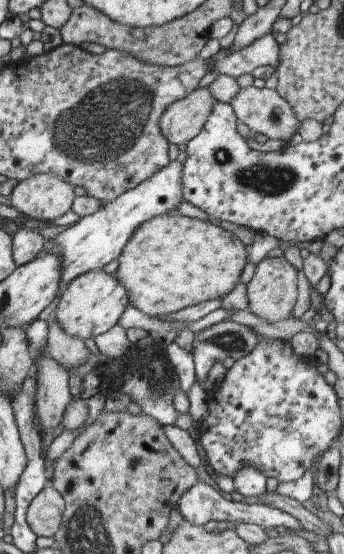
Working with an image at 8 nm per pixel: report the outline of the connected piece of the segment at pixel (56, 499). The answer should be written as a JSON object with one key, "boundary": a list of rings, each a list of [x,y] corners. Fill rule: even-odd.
{"boundary":[[[52,485],[33,499],[26,512],[26,521],[33,534],[42,537],[54,537],[63,520],[66,504],[61,493]]]}

